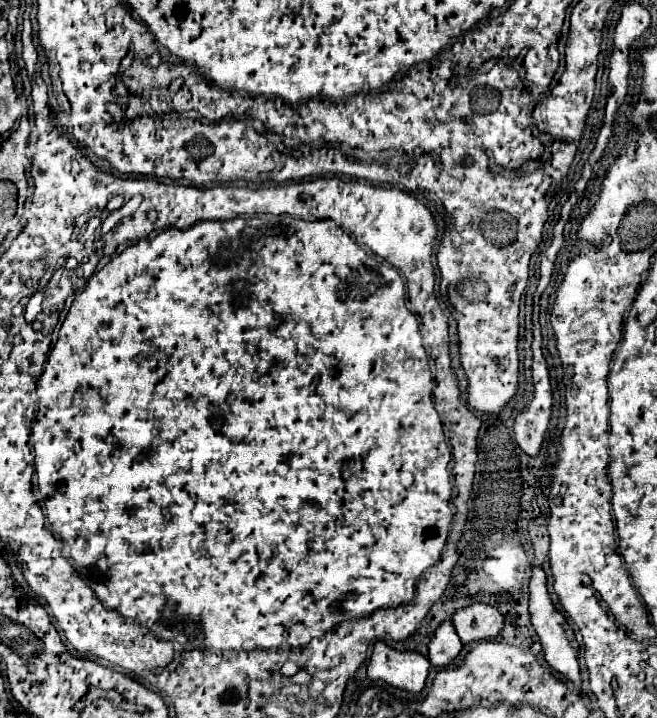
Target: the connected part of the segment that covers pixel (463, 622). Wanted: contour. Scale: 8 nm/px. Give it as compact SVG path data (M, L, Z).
M475 603L455 613L453 625L463 643L475 643L479 639L493 639L503 631L505 617L499 609Z

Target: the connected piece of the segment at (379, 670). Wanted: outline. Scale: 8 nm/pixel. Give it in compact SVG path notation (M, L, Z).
M375 643L367 677L385 681L407 693L421 693L429 675L429 661L419 653L395 651L383 643Z

